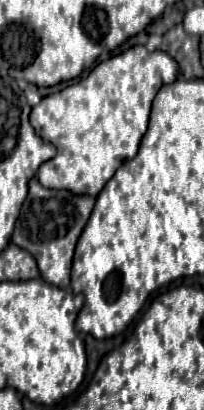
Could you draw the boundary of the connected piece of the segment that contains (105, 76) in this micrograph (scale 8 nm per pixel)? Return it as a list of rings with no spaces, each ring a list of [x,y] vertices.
[[[133,45],[127,51],[101,61],[85,79],[43,97],[41,103],[31,109],[29,119],[39,137],[57,147],[57,155],[37,169],[39,183],[49,189],[67,189],[71,193],[97,197],[99,189],[103,189],[103,185],[113,177],[115,169],[119,169],[127,157],[135,157],[139,141],[147,131],[151,101],[159,91],[159,85],[175,81],[177,73],[177,63],[165,51],[147,51],[143,45]]]

